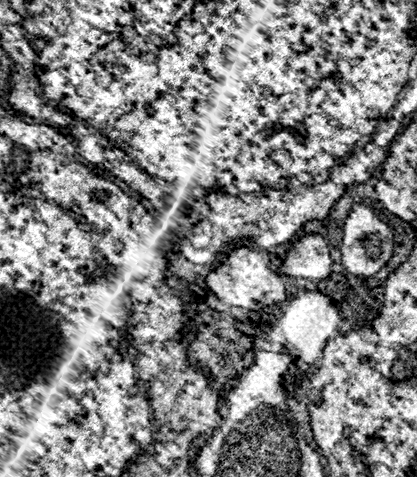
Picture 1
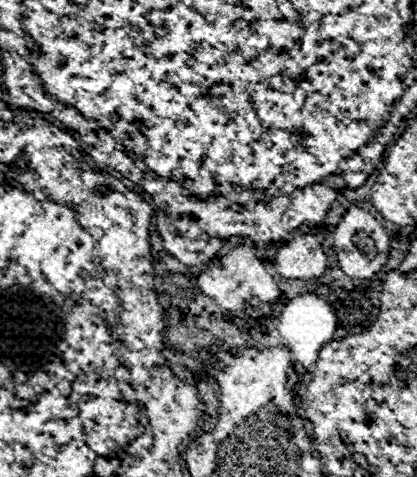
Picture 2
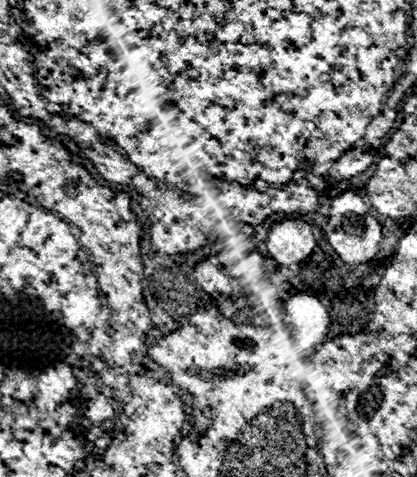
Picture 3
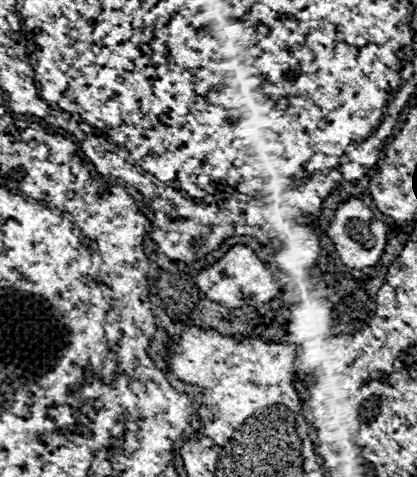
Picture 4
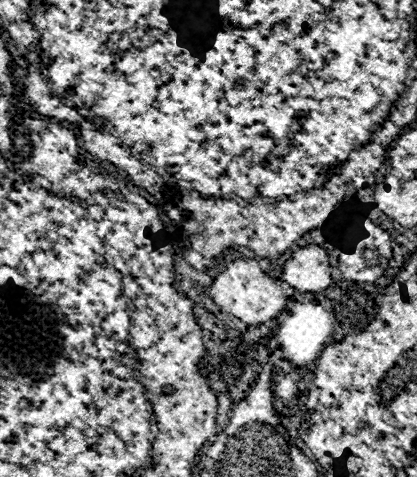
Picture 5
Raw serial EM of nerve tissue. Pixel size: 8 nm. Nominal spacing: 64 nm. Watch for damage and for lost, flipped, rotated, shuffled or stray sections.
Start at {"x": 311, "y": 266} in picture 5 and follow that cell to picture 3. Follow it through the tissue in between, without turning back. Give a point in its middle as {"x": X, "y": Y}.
{"x": 289, "y": 243}

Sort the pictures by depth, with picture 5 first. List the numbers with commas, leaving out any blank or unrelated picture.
5, 1, 2, 4, 3

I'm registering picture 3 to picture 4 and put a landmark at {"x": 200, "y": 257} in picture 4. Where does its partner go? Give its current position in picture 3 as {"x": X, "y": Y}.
{"x": 203, "y": 258}

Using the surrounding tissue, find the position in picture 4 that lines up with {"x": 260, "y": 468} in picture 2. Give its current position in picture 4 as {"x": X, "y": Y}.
{"x": 261, "y": 473}

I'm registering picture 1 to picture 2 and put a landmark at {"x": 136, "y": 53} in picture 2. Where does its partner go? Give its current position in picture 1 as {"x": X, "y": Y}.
{"x": 133, "y": 58}

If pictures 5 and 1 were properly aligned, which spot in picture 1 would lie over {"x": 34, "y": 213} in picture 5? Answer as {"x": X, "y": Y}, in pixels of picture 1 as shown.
{"x": 31, "y": 218}

